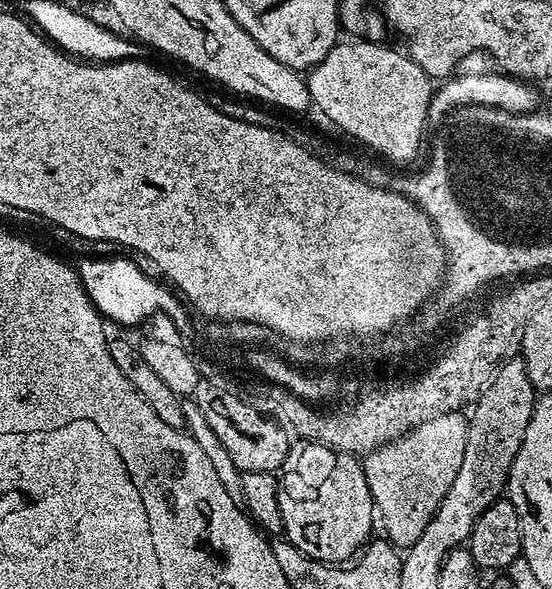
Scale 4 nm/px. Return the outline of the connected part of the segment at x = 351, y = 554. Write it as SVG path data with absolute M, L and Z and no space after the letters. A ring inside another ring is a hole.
M312 442L301 444L302 452L298 456L290 453L280 467L278 479L278 518L281 530L286 530L284 539L290 542L308 558L321 563L342 565L353 560L362 551L371 538L374 523L376 527L376 508L371 487L366 480L363 464L353 454L334 450L328 445Z

